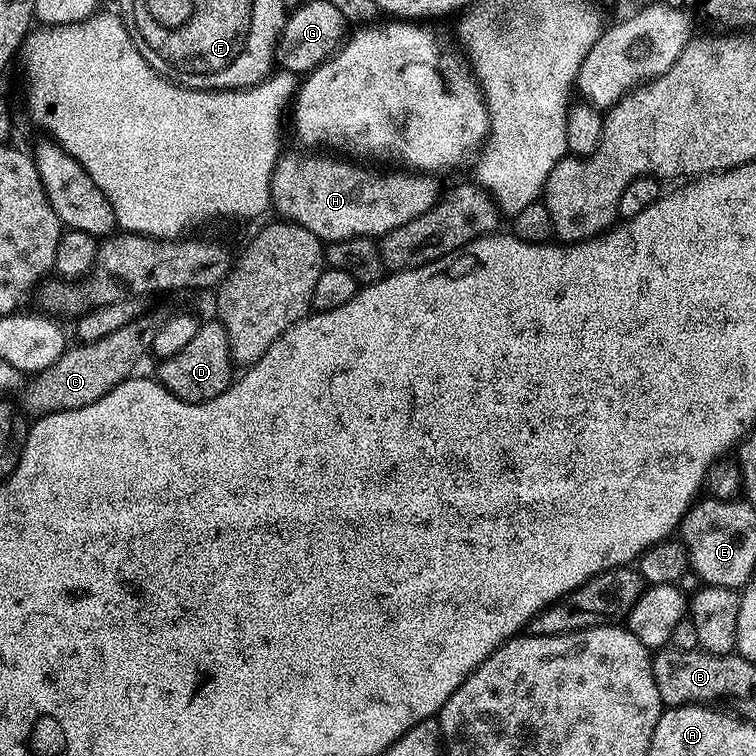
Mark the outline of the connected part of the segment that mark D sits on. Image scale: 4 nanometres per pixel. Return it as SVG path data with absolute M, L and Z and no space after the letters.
M212 318L209 324L201 323L198 334L190 338L183 350L178 350L178 354L170 354L170 358L160 360L157 365L154 376L160 385L170 390L170 394L191 404L205 404L210 398L218 398L218 394L225 392L234 379L228 335L223 324L216 318Z

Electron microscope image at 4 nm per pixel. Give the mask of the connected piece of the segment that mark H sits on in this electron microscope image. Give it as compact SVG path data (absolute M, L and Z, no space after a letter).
M292 152L281 155L276 161L276 169L272 172L272 202L271 207L277 208L281 212L285 221L302 226L306 230L310 230L310 234L314 234L321 242L331 242L334 240L345 240L346 238L358 238L359 236L371 236L379 238L386 235L390 230L394 230L397 226L402 226L406 222L414 222L414 218L418 218L418 214L426 214L426 210L430 210L441 199L442 188L440 192L440 184L435 180L436 176L425 174L420 170L406 170L410 172L379 172L376 168L363 168L360 164L351 164L348 160L335 160L332 156L303 156L300 152Z

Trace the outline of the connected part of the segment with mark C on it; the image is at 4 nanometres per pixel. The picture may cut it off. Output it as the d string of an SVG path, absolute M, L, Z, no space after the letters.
M141 318L122 326L122 330L114 330L106 334L106 338L98 338L89 344L77 343L77 348L65 347L58 362L54 362L54 366L35 373L29 379L32 381L29 384L27 381L19 389L19 407L29 417L39 418L49 416L52 412L65 412L90 406L90 402L98 402L102 394L106 394L114 386L129 379L137 371L135 368L140 355L143 352L147 353L152 347L153 331L153 321Z

